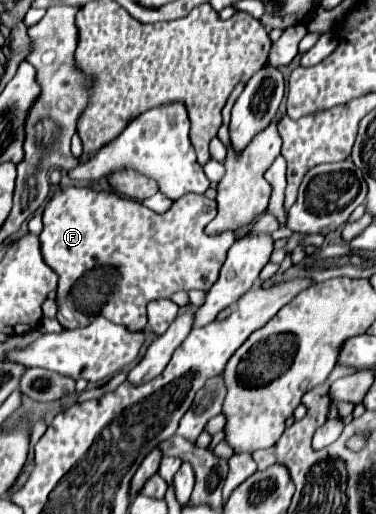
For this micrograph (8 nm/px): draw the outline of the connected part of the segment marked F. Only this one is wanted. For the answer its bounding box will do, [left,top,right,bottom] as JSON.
[39,187,237,331]

